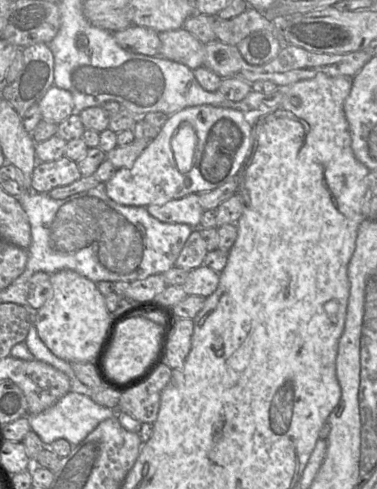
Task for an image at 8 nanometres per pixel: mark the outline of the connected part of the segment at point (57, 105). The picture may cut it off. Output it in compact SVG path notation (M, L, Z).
M52 85L38 102L42 119L60 124L75 112L72 95L69 91Z

